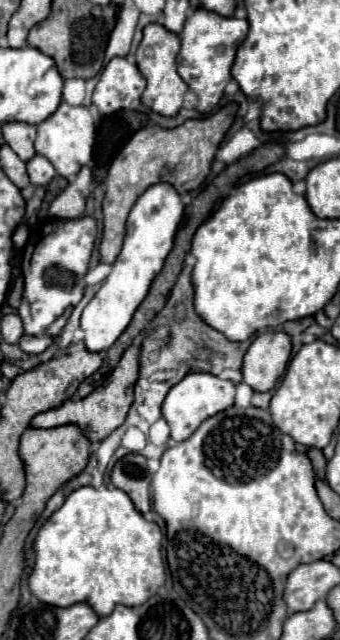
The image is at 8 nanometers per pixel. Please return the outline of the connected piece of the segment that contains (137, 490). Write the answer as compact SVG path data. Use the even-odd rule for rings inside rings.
M141 454L123 456L111 470L111 482L123 492L127 492L127 496L133 500L133 504L141 514L145 514L151 508L149 496L151 472L147 470L145 456Z

